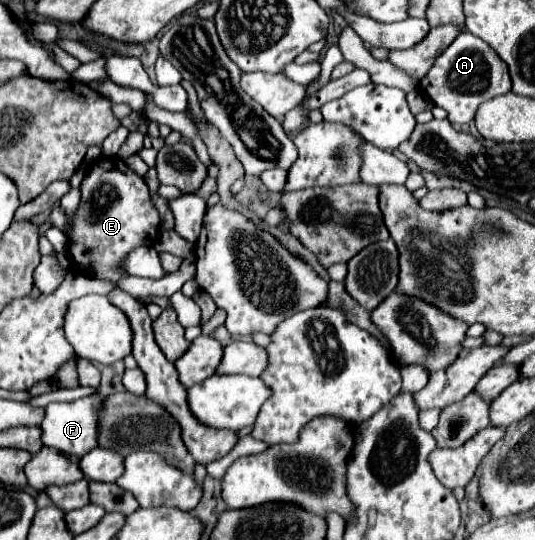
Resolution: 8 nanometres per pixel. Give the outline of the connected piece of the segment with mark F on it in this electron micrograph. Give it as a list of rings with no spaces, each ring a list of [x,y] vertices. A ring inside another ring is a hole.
[[[95,393],[89,397],[77,399],[73,403],[49,403],[47,415],[41,423],[43,445],[55,447],[67,455],[77,455],[77,457],[83,457],[91,449],[95,449],[99,439],[99,409],[103,409],[103,401],[105,397]]]

